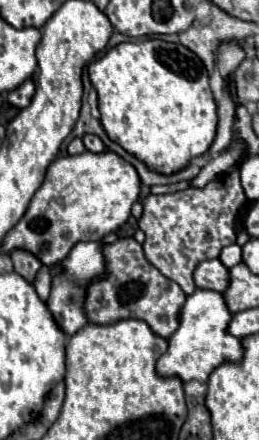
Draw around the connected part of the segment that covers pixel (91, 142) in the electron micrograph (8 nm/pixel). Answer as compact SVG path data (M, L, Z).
M86 134L82 140L84 140L84 146L86 146L88 152L104 152L106 150L102 140L98 136L94 136L94 134Z

